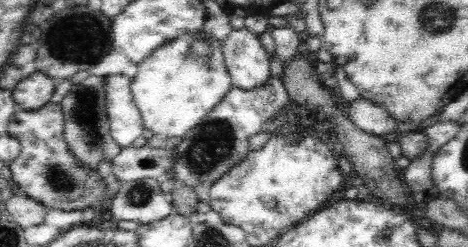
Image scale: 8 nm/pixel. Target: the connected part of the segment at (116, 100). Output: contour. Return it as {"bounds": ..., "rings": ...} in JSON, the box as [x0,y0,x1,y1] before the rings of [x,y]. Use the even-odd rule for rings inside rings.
{"bounds":[102,74,144,149],"rings":[[[110,74],[102,79],[108,133],[120,149],[127,148],[144,130],[140,111],[130,94],[132,78],[125,74]]]}

